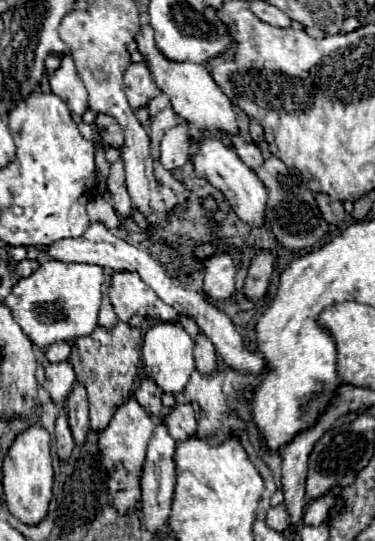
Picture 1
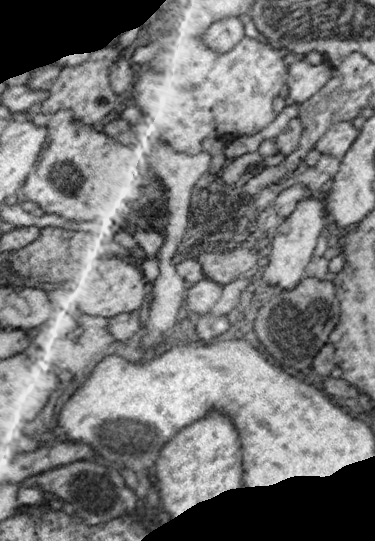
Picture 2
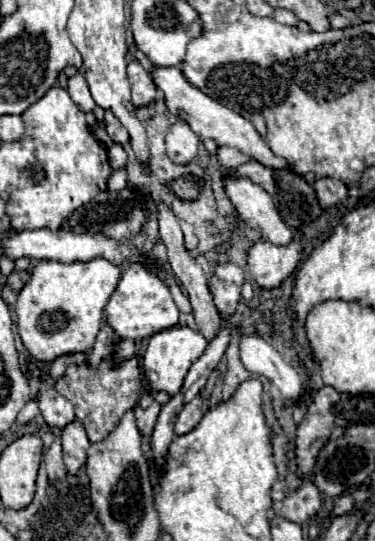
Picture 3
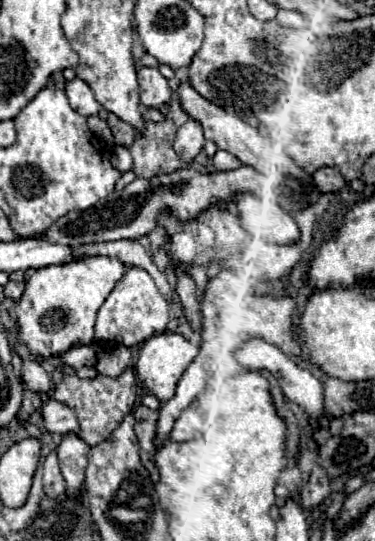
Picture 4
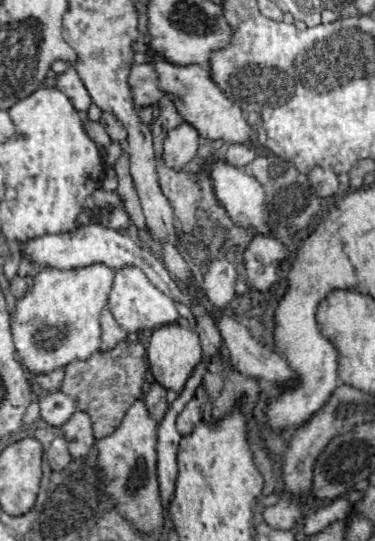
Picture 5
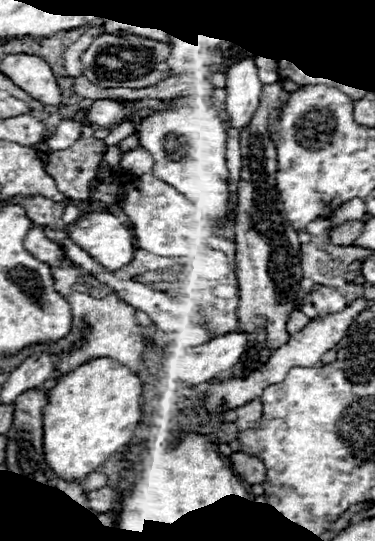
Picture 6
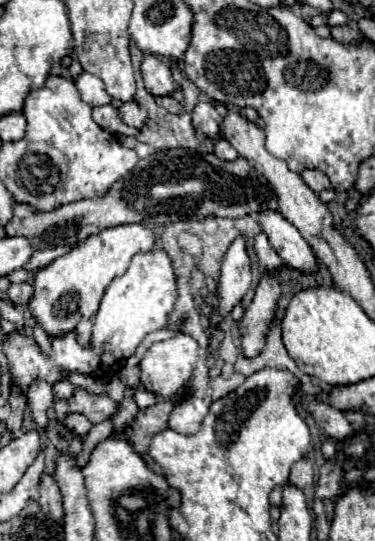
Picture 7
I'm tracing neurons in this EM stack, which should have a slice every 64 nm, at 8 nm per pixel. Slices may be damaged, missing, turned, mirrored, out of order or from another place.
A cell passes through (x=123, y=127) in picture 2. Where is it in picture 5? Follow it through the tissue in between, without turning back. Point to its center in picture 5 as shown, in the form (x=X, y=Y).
(x=19, y=288)

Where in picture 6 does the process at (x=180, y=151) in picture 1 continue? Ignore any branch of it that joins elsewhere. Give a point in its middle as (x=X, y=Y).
(x=326, y=301)

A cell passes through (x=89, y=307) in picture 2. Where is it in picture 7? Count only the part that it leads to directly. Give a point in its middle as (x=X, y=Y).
(x=166, y=368)

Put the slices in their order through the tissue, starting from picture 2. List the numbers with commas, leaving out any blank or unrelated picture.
2, 1, 5, 3, 4, 6, 7

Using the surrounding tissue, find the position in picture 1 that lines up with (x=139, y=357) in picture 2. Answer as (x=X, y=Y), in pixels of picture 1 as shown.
(x=242, y=366)

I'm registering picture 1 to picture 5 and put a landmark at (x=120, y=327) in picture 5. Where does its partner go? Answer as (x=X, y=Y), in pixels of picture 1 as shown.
(x=115, y=316)

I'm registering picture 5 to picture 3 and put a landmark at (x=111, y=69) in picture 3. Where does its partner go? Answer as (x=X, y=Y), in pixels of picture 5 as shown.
(x=114, y=68)

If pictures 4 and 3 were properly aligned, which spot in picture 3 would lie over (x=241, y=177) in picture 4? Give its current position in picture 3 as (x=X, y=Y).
(x=243, y=172)

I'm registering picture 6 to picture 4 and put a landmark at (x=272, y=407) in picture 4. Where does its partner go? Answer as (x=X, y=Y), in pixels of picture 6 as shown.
(x=31, y=332)

